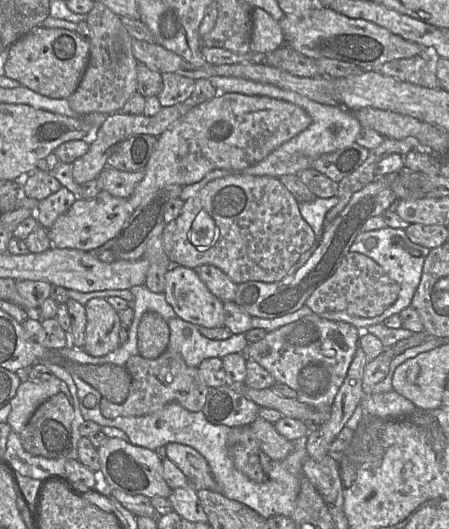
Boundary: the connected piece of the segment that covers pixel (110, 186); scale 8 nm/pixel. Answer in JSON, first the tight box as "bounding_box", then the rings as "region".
{"bounding_box":[96,166,144,199],"region":[[[106,166],[96,179],[102,191],[118,198],[128,199],[143,177],[144,170],[124,172]]]}

